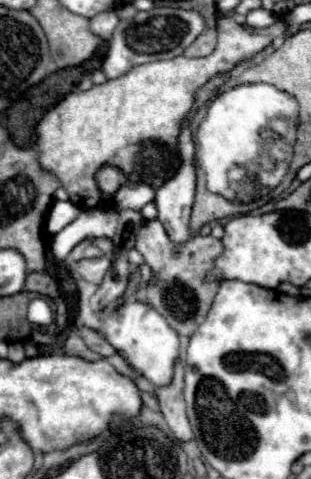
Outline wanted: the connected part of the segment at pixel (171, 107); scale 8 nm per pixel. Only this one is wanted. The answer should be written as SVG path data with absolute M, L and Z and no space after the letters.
M230 16L218 18L216 32L218 32L218 44L216 50L210 56L204 58L188 58L188 56L176 56L170 60L158 60L150 64L142 64L132 68L128 74L108 80L104 84L92 86L86 92L70 92L62 102L58 102L50 112L44 114L44 118L38 122L38 148L40 148L40 164L42 168L56 174L56 178L62 182L62 188L68 192L70 202L78 208L94 208L98 206L102 192L94 180L94 174L104 166L116 166L120 168L130 182L144 182L158 190L172 174L180 168L180 154L176 150L176 142L180 136L180 126L184 118L192 112L196 90L204 86L204 82L212 80L216 74L230 72L240 62L254 58L264 48L276 44L284 38L284 30L288 30L288 20L284 16L278 16L278 20L268 28L250 28L240 26Z

